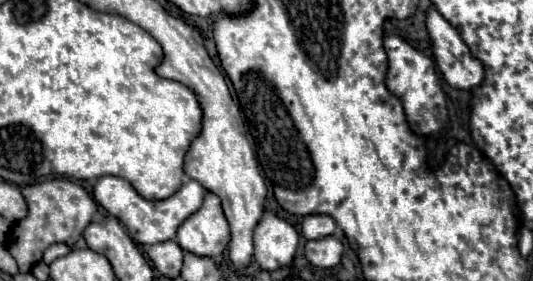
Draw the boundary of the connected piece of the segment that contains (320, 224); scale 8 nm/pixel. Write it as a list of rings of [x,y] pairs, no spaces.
[[[322,214],[306,216],[302,222],[302,234],[306,240],[330,236],[334,234],[334,228],[336,228],[336,222],[330,216],[322,216]]]

